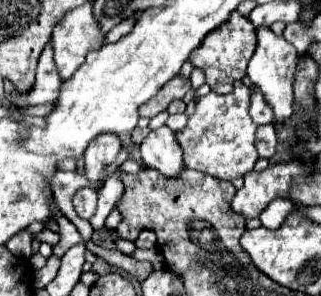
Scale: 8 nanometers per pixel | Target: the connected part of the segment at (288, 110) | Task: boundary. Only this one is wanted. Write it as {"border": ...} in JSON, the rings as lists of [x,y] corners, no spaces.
{"border":[[[257,27],[255,35],[257,35],[257,47],[249,61],[247,75],[251,83],[255,83],[263,91],[265,101],[269,101],[269,105],[273,107],[273,113],[275,113],[273,121],[283,123],[293,113],[293,87],[291,85],[293,85],[293,69],[297,61],[297,51],[281,35],[275,35],[269,27]]]}

